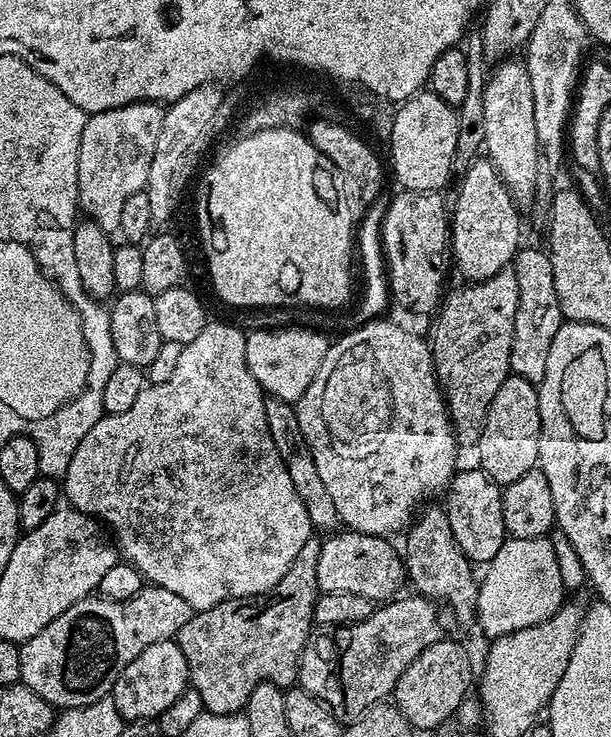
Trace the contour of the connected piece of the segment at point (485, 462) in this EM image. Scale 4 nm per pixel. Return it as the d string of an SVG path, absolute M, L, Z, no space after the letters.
M509 374L506 382L498 386L494 402L482 426L479 467L498 485L518 482L522 474L537 467L540 458L540 394L537 385L526 378Z

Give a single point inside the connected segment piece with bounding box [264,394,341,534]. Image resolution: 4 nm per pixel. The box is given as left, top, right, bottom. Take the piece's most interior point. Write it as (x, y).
(281, 416)

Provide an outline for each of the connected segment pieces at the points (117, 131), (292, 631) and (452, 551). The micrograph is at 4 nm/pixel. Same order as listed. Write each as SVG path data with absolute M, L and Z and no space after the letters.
M150 100L93 112L84 121L78 154L78 208L109 234L122 222L122 209L130 194L147 189L154 146L162 130L164 108Z
M313 538L308 540L306 542L306 546L302 546L302 550L300 551L301 557L304 558L296 560L292 563L292 568L279 580L279 582L277 582L276 587L273 588L272 591L263 592L257 596L244 596L240 600L227 600L218 606L214 606L210 610L195 613L190 617L190 619L188 619L186 626L182 626L182 630L175 636L174 639L176 643L180 645L182 654L188 663L188 679L191 687L196 688L198 690L198 694L202 694L202 702L204 703L204 707L207 711L222 714L223 716L231 716L239 713L241 709L247 705L250 694L254 690L254 686L270 683L277 684L277 686L282 689L287 689L289 686L297 683L300 655L304 649L304 643L308 641L308 637L313 635L314 632L314 609L316 606L318 589L316 587L316 562L315 559L312 558L319 554L320 546L321 541L319 539Z
M432 504L424 513L412 520L407 529L408 537L402 544L402 559L406 569L407 579L417 593L427 596L433 602L445 600L450 611L456 615L460 624L468 624L477 619L476 617L476 595L478 587L478 576L474 571L474 565L467 554L458 546L454 534L450 530L450 518L443 507Z

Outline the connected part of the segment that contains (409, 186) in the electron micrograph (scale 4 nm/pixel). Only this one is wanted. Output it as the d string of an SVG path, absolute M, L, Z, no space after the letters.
M421 90L412 96L410 99L403 101L399 105L400 108L395 109L394 115L390 120L390 133L392 132L392 168L390 164L390 172L396 175L396 180L400 183L401 189L410 192L440 192L449 187L452 180L452 163L454 162L454 146L458 146L458 118L456 117L456 108L453 105L442 102L442 98L438 98L438 94L434 94L431 90Z

